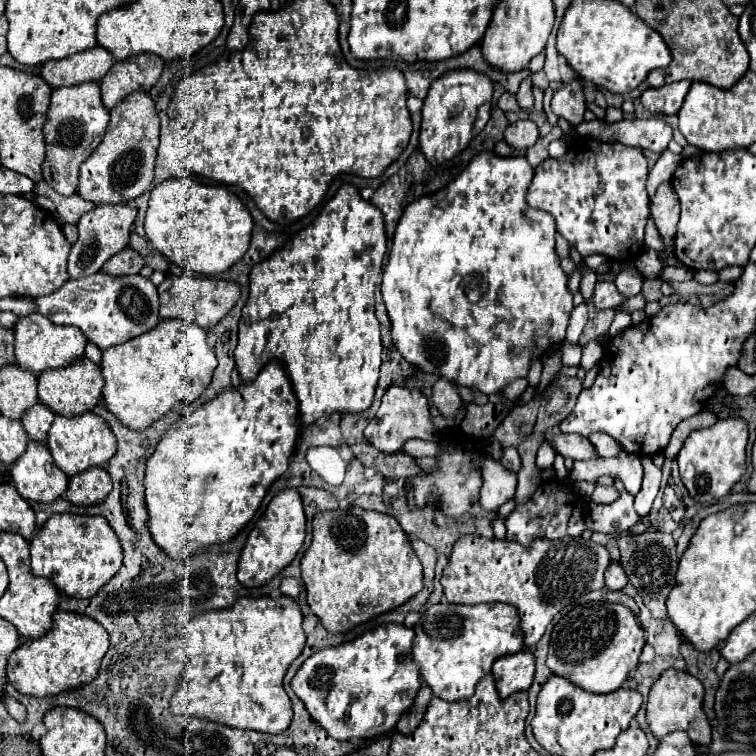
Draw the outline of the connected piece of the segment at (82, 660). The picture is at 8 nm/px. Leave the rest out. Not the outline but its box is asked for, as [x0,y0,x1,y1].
[8,612,108,698]

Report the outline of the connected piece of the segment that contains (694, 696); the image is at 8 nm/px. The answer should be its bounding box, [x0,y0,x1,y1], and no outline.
[648,670,712,746]

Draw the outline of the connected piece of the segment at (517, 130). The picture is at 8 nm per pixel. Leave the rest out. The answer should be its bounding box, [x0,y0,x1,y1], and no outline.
[504,120,538,150]

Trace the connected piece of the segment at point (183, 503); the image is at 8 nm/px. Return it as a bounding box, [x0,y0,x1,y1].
[144,362,298,558]

